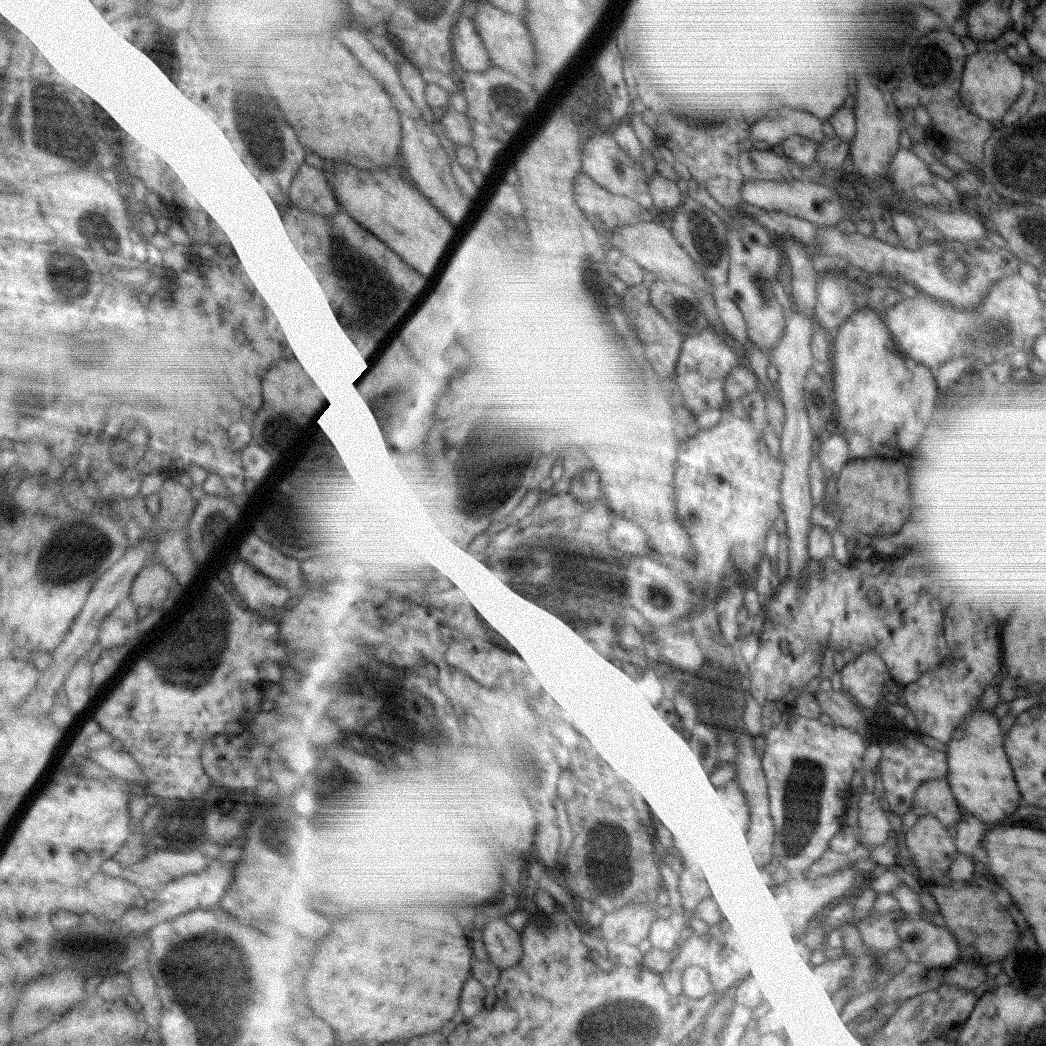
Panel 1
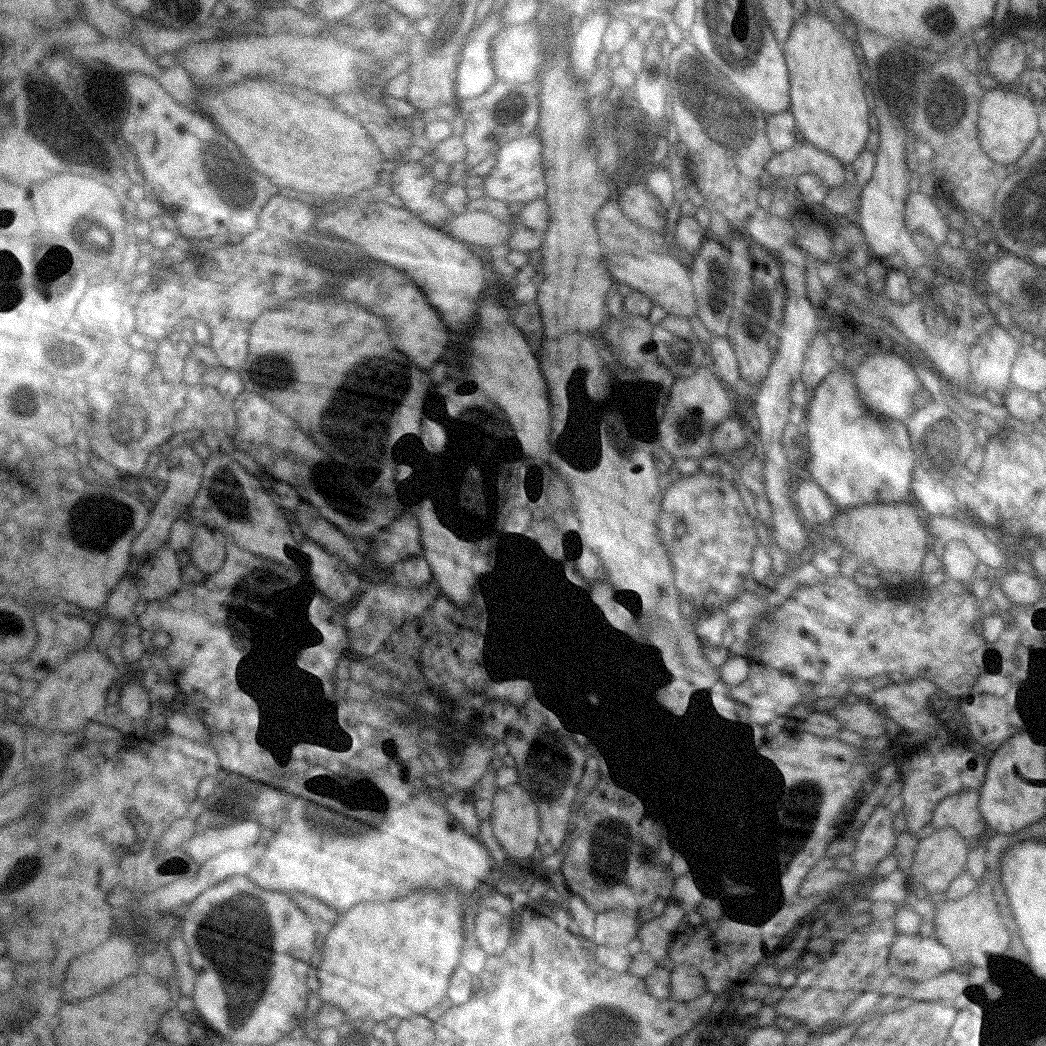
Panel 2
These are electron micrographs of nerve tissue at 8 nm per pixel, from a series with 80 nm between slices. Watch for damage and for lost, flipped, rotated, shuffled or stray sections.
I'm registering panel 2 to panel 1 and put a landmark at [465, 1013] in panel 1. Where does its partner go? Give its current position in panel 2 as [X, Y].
[454, 999]

